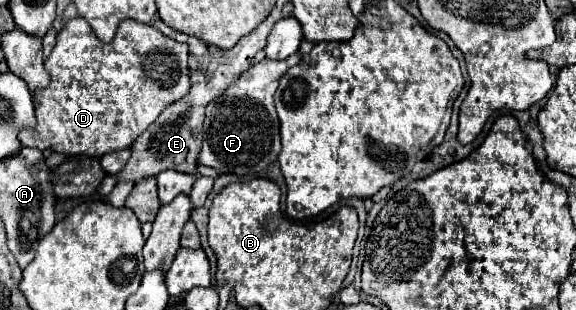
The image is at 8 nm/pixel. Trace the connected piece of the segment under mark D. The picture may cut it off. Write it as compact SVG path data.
M81 17L77 19L71 19L65 23L65 27L57 33L57 43L53 47L53 53L47 57L45 61L45 69L47 73L51 75L51 83L47 87L47 91L39 91L39 93L33 93L33 101L35 101L35 117L37 117L37 125L35 129L27 131L27 137L19 137L21 145L23 147L35 147L35 149L47 149L47 147L53 147L53 151L57 153L63 153L67 157L75 157L75 155L89 155L89 157L101 157L101 155L107 155L107 153L115 153L115 151L121 151L121 149L127 149L135 143L135 139L161 115L161 111L165 107L169 107L171 103L179 101L181 97L185 97L185 93L191 89L191 81L189 81L189 65L187 65L187 57L189 57L189 47L185 43L179 43L175 39L169 39L165 37L159 29L155 29L153 25L143 25L143 23L137 23L133 19L127 19L119 25L117 29L117 35L111 43L101 43L97 39L97 35L93 33L93 29L89 27L89 23Z

